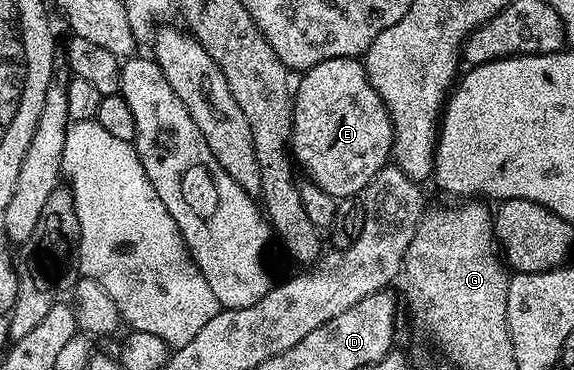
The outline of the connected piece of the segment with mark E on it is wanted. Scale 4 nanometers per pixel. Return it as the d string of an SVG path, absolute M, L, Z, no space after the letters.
M346 56L333 58L308 68L298 77L293 92L290 151L298 167L307 171L306 179L321 186L325 194L336 198L355 198L368 182L383 168L388 167L395 146L395 131L383 99L367 80L367 72L358 59Z

